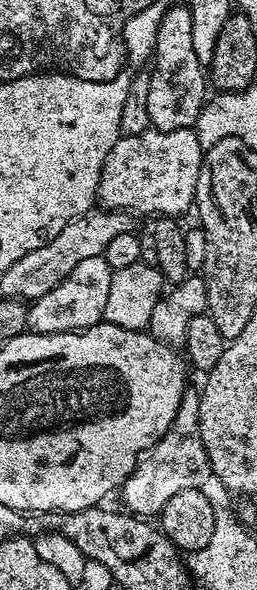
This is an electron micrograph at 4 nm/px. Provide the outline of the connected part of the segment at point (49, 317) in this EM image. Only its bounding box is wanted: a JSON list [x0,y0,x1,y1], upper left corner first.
[28,256,113,334]

